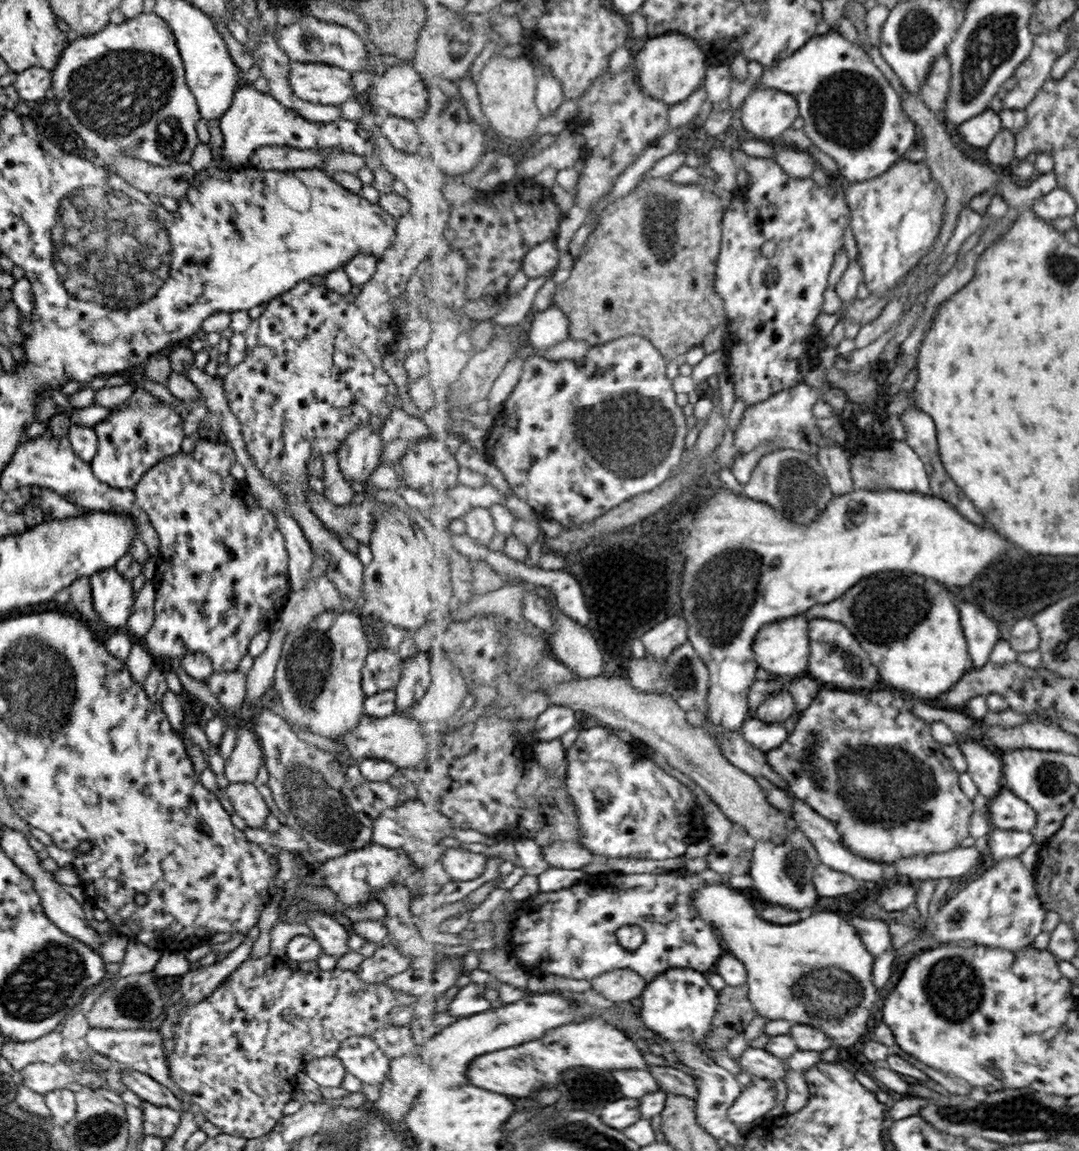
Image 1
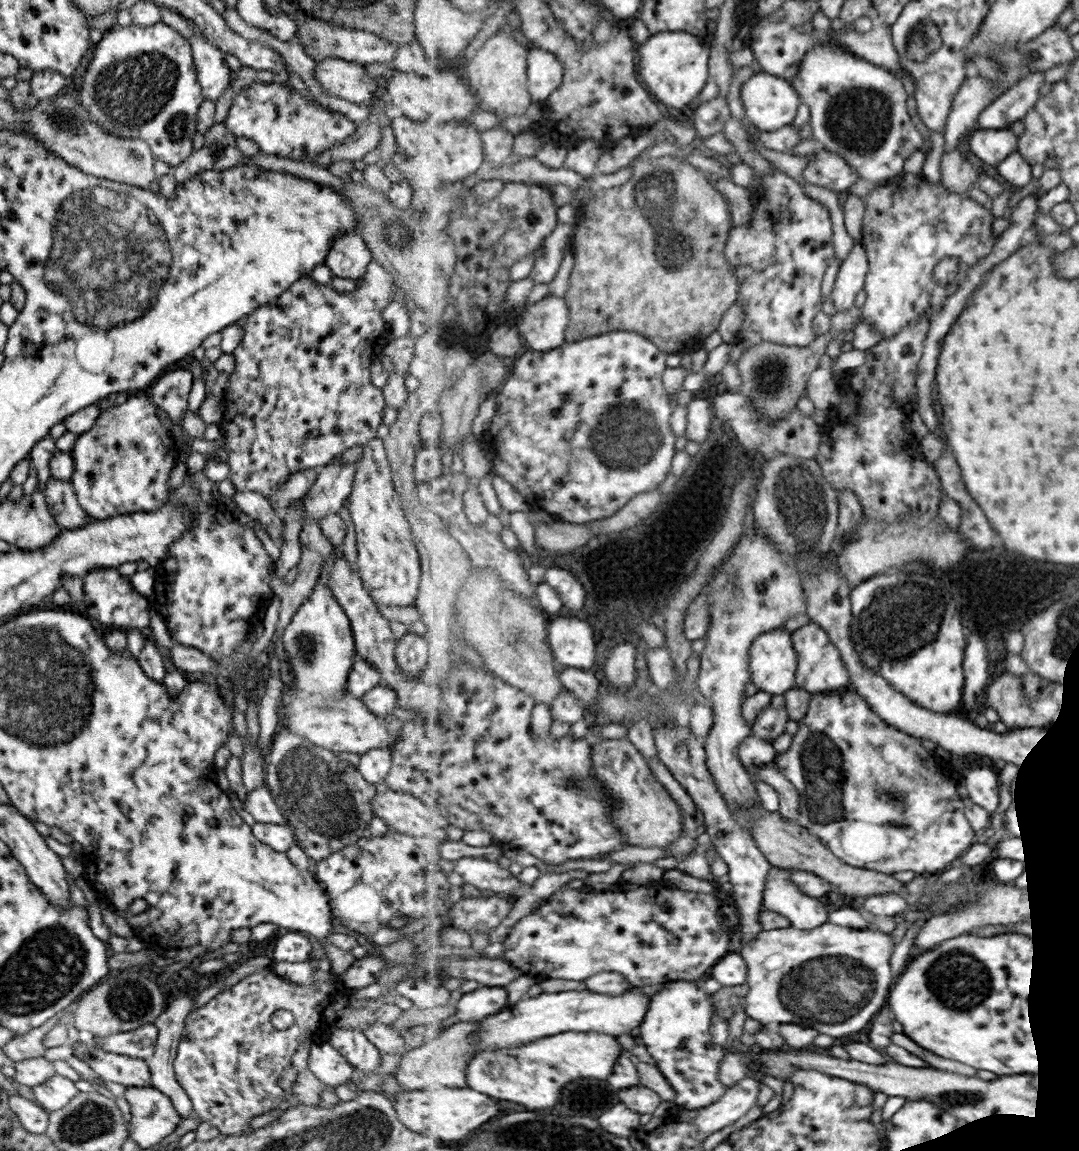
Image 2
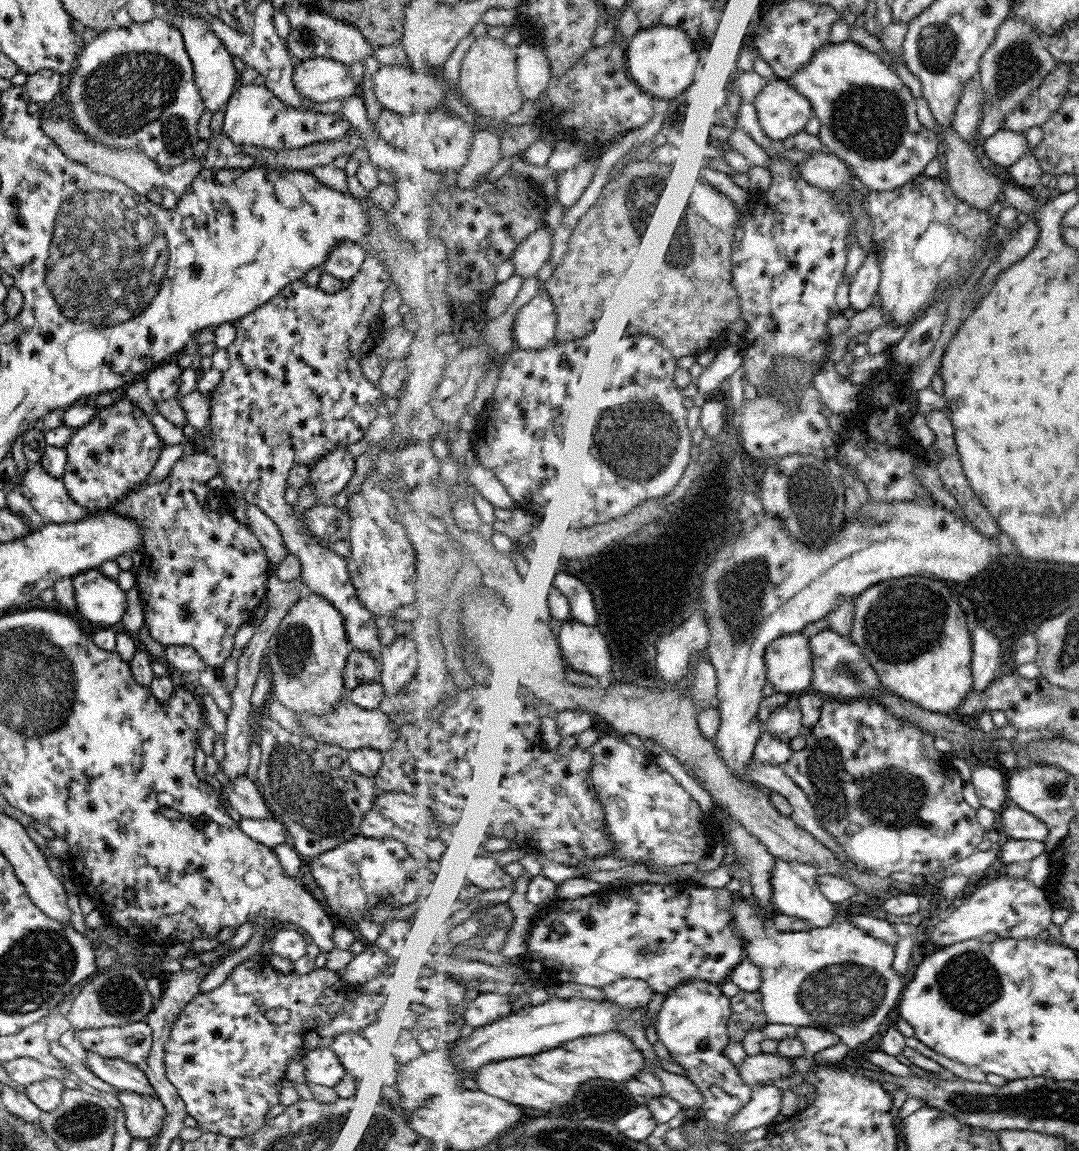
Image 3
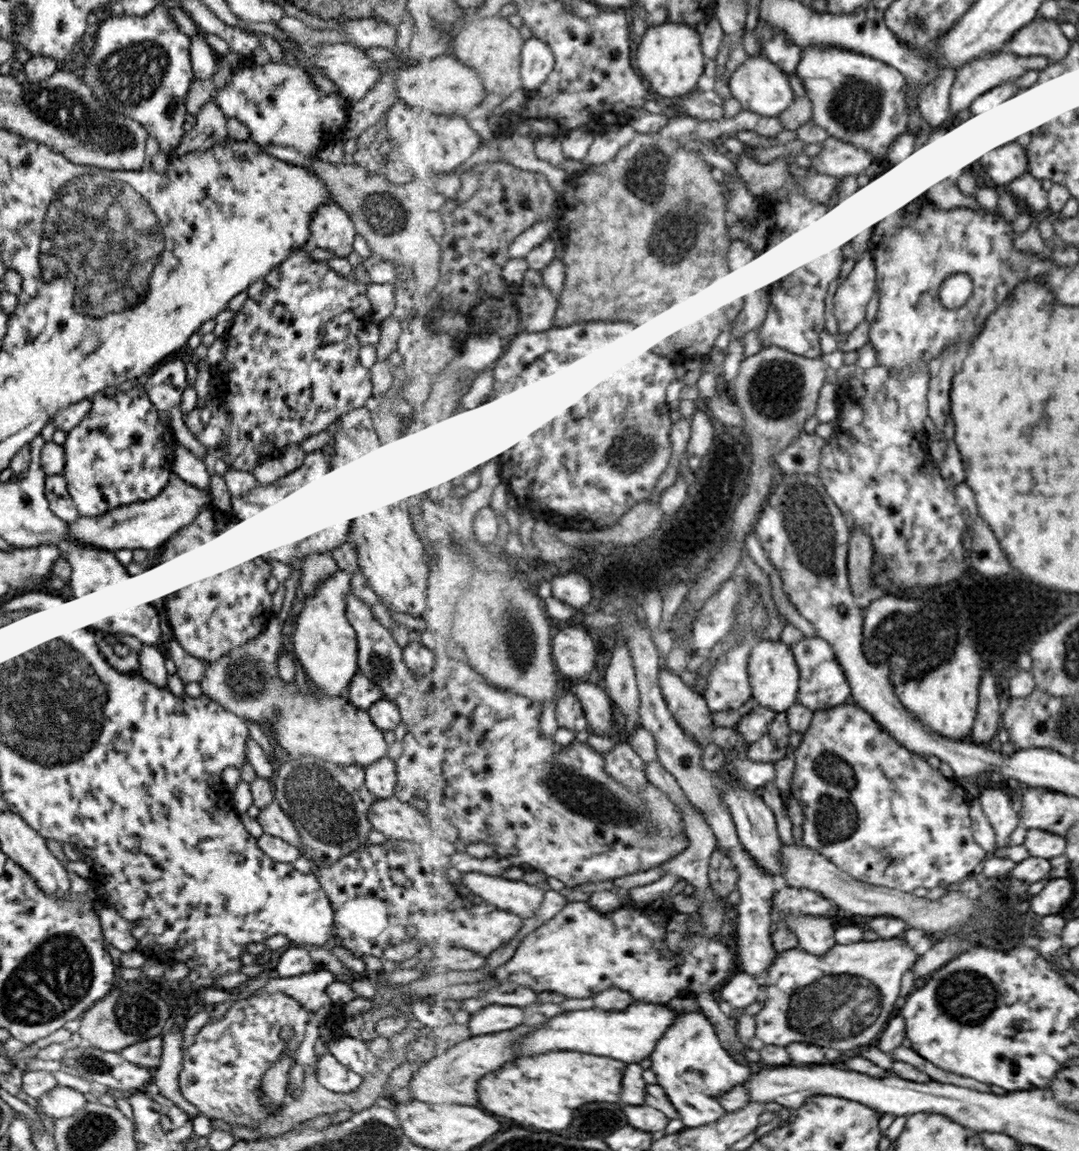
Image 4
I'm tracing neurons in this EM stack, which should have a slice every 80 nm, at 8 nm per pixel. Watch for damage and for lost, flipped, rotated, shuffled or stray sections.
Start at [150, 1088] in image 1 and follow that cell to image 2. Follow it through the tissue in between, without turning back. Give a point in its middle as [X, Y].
[128, 1072]

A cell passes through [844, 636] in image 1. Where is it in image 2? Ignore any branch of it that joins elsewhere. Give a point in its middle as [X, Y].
[821, 668]

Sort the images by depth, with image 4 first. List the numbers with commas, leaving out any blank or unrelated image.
4, 2, 3, 1

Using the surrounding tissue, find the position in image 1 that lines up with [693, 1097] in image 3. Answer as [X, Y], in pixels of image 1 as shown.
[677, 1088]

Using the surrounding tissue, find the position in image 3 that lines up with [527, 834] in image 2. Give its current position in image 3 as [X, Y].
[539, 838]

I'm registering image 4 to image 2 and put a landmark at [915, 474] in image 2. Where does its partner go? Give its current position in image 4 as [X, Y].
[927, 497]

